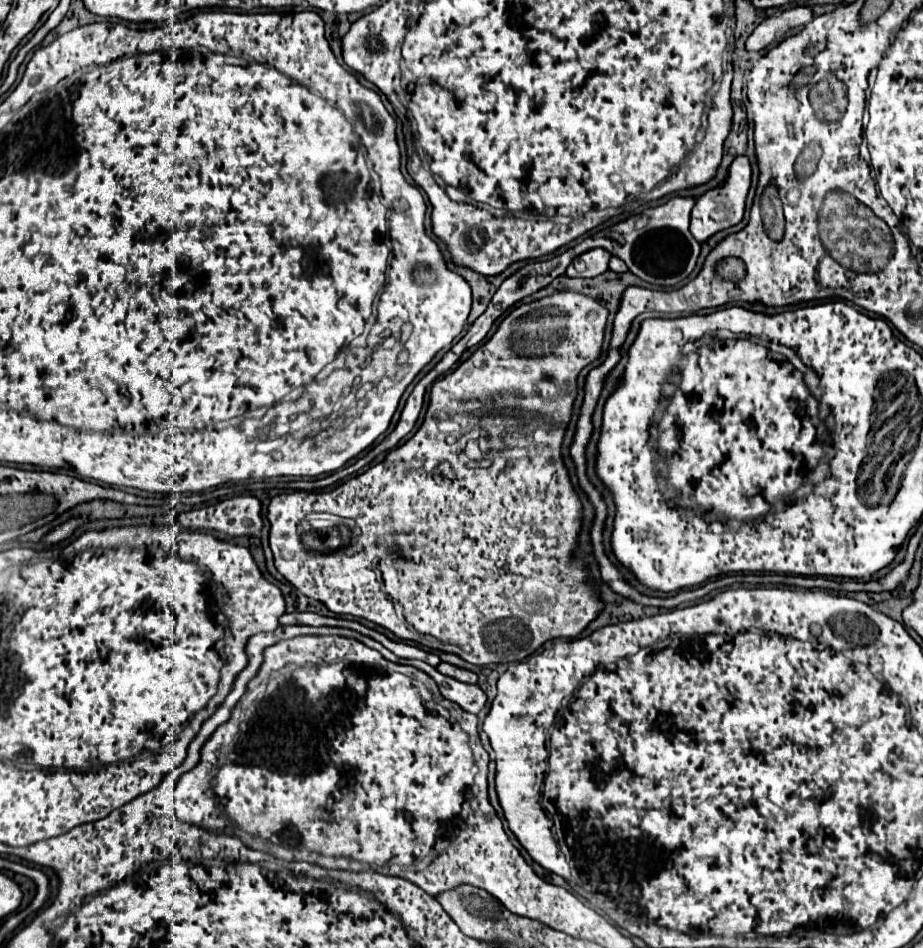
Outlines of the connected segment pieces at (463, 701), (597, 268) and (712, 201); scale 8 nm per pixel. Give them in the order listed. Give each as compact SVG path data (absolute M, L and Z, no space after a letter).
M413 661L411 665L417 667L417 669L421 669L421 671L425 671L427 675L431 675L437 681L437 685L439 685L441 695L445 699L461 705L465 711L479 713L485 707L487 695L485 695L485 691L479 685L469 685L469 683L453 681L453 677L445 677L435 667L431 667L429 663L423 663L423 661Z
M589 249L581 253L581 257L575 257L565 275L569 277L597 277L609 267L609 251L603 249Z
M739 155L731 165L729 165L729 173L727 179L723 183L719 183L717 187L709 189L707 193L703 193L697 201L695 207L691 211L691 227L689 231L693 233L693 237L703 243L707 241L711 235L715 235L717 231L723 231L731 225L737 225L743 217L745 211L745 197L747 197L747 189L751 183L751 165L749 159L745 155Z

